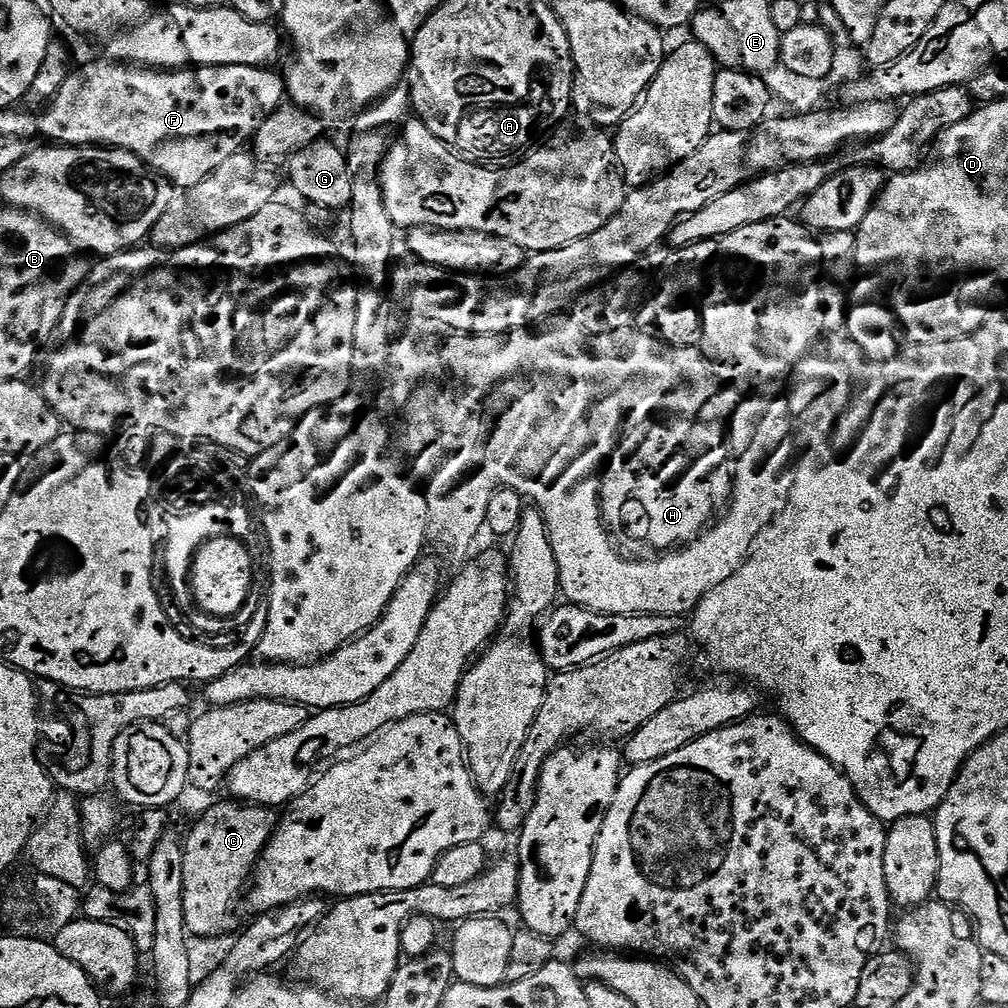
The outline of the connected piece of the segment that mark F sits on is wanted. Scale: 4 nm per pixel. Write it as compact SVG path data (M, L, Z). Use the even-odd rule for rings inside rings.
M111 58L104 60L92 60L89 64L84 64L80 69L69 71L66 82L62 82L62 90L53 100L49 100L46 107L38 116L38 132L41 137L45 136L45 141L56 146L103 146L106 148L121 148L130 154L134 154L156 172L161 172L177 189L183 190L190 186L198 186L202 178L214 174L226 158L230 158L235 152L241 151L255 137L256 131L266 122L270 114L274 114L276 109L286 100L286 89L283 75L279 71L269 70L267 67L251 68L250 66L214 66L213 68L177 68L175 70L161 70L159 68L141 68L130 64L122 64Z

